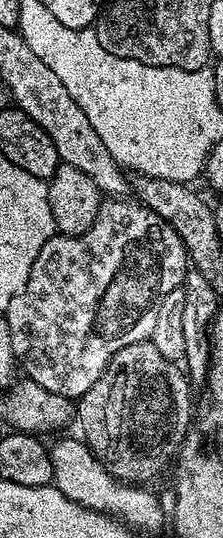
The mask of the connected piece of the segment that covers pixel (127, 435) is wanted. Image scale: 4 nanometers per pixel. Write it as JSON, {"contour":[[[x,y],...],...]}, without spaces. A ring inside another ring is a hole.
{"contour":[[[147,340],[144,342],[137,342],[136,344],[128,344],[128,348],[120,348],[120,352],[116,352],[116,356],[112,356],[112,360],[104,368],[104,372],[100,376],[100,380],[96,380],[96,384],[92,384],[92,388],[88,388],[88,392],[84,392],[82,397],[77,399],[76,402],[76,420],[84,420],[84,422],[90,422],[88,428],[92,429],[93,443],[94,443],[94,455],[96,460],[100,460],[102,467],[113,475],[117,480],[121,480],[126,484],[142,484],[144,480],[154,477],[160,473],[161,470],[167,469],[167,463],[165,461],[166,454],[176,454],[181,447],[182,443],[186,441],[186,435],[192,426],[192,406],[190,410],[190,386],[187,375],[182,374],[175,363],[164,360],[164,356],[160,356],[160,352],[156,352],[153,341]]]}

